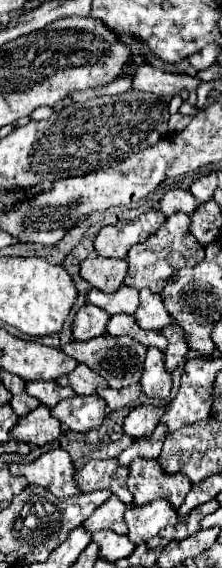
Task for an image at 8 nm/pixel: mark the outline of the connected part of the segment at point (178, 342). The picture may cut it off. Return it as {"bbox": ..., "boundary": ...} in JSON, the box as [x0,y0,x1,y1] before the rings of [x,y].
{"bbox":[162,325,188,371],"boundary":[[[168,325],[162,329],[162,335],[168,339],[168,349],[164,351],[166,355],[166,371],[174,371],[178,367],[178,363],[184,359],[184,355],[188,353],[188,345],[186,345],[186,333],[182,333],[180,327],[176,325]]]}

